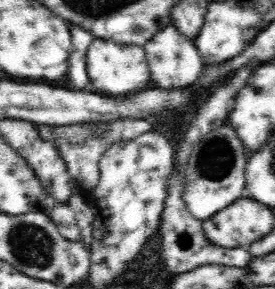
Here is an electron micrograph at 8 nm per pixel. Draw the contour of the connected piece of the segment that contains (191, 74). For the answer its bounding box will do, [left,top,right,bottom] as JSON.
[144,23,205,88]

